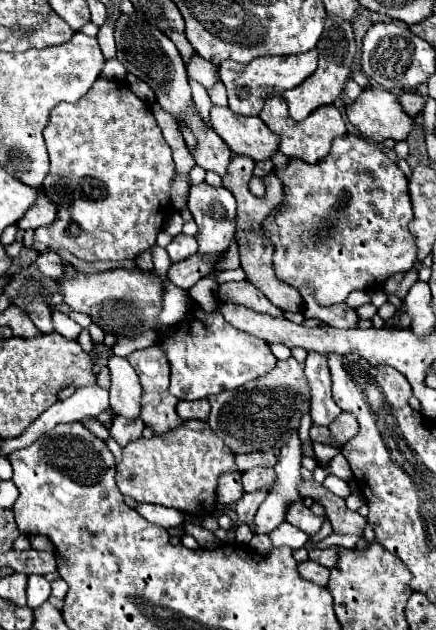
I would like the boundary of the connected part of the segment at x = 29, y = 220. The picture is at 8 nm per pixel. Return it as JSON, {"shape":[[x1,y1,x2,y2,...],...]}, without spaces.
{"shape":[[38,188,38,202,36,202,36,206,26,212,26,216,18,222,18,228,20,230,36,230,40,226,52,224,54,216,56,216,56,206,44,196,44,190]]}

